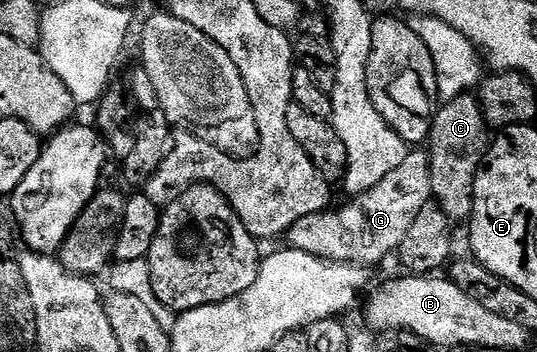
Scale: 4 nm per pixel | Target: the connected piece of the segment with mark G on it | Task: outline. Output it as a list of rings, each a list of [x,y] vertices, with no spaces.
[[[410,151],[407,159],[383,179],[371,191],[354,196],[350,205],[345,205],[342,209],[330,207],[324,213],[307,215],[307,219],[299,219],[289,229],[287,234],[288,248],[307,251],[307,255],[315,255],[324,261],[344,261],[346,265],[360,265],[362,267],[374,267],[380,263],[384,257],[393,257],[397,248],[403,243],[403,238],[407,235],[407,230],[411,223],[415,223],[415,215],[419,215],[423,203],[430,201],[433,195],[431,187],[431,163],[429,162],[428,152]]]

